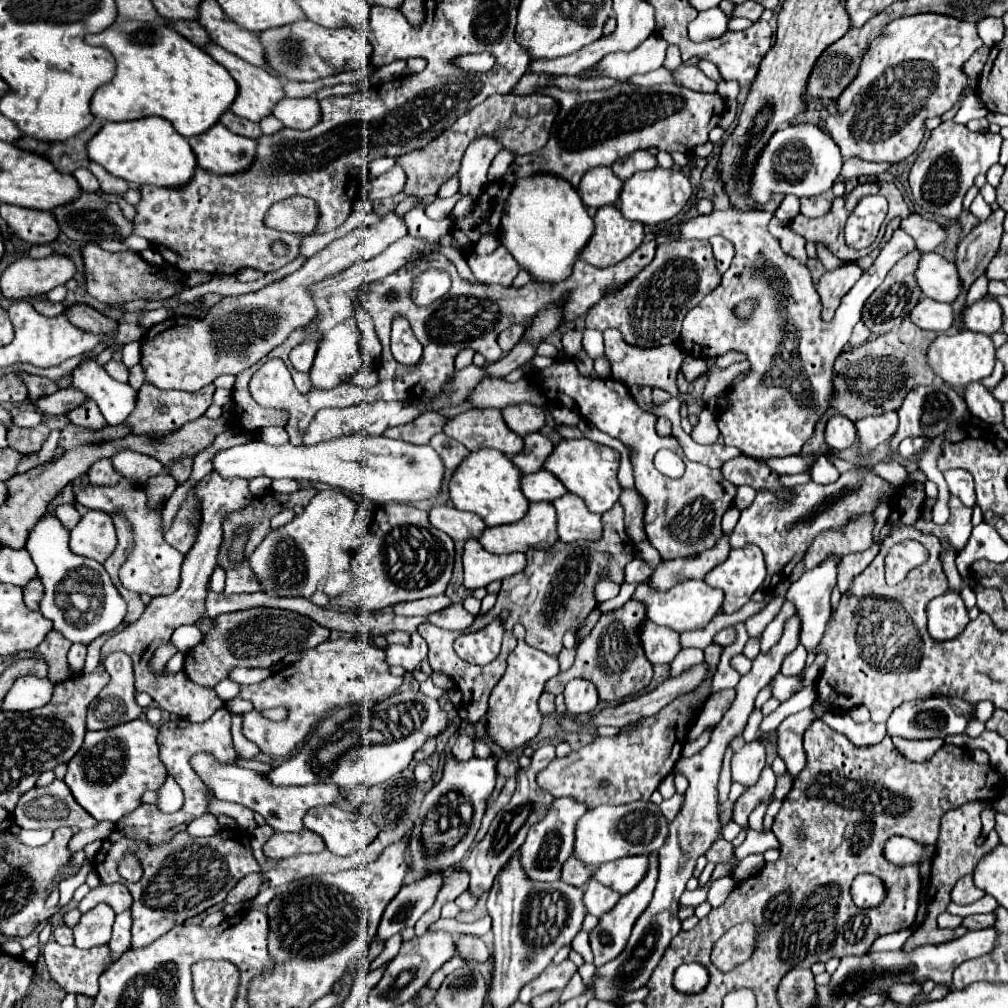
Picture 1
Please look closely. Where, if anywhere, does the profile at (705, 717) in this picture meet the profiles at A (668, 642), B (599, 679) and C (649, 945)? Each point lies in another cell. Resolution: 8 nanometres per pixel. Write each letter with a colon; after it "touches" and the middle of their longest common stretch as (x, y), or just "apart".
A: apart
B: apart
C: touches (726, 709)

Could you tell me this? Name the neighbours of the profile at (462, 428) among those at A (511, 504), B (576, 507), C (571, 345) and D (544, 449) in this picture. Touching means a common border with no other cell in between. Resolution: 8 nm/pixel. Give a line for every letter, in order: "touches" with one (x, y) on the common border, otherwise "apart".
A: touches (492, 448)
B: apart
C: apart
D: touches (521, 448)

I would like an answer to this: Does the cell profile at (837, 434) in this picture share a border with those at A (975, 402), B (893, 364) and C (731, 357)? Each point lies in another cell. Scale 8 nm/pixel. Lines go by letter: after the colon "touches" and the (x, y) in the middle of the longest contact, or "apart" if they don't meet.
A: apart
B: touches (848, 418)
C: apart

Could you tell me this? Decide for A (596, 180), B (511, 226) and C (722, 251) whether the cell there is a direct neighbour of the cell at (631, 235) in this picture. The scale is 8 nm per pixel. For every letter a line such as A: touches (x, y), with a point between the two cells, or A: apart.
A: touches (606, 205)
B: touches (590, 238)
C: apart

